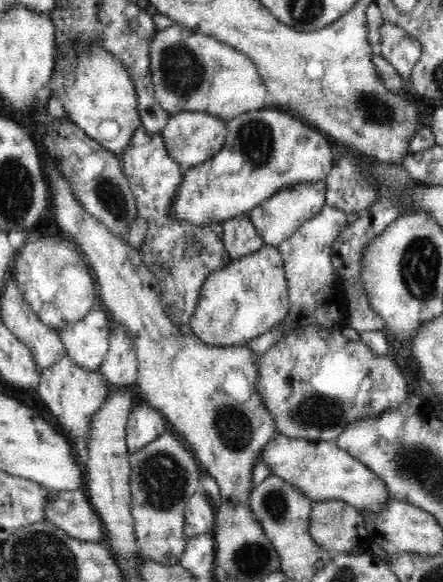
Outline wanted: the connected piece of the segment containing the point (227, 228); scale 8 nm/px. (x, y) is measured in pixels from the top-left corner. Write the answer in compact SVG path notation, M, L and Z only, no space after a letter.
M249 214L224 222L224 246L232 260L239 260L263 249L263 238L252 225Z

